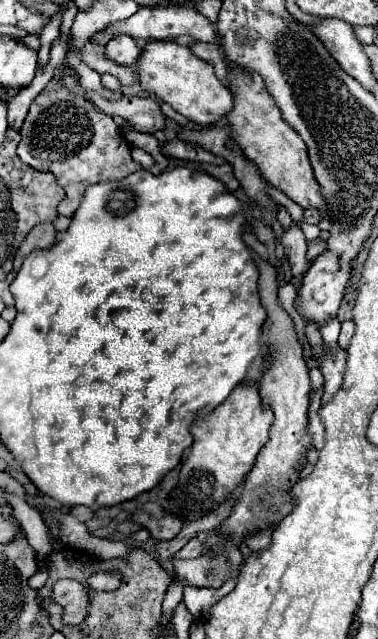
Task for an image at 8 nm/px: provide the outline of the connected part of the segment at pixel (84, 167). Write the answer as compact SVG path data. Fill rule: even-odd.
M67 62L59 64L51 82L33 100L29 114L21 126L21 142L17 154L31 168L55 174L59 186L67 192L67 198L59 204L59 212L63 216L71 216L89 184L123 180L125 176L143 170L143 166L131 158L131 146L125 142L119 126L111 120L111 116L95 110L85 94L73 92L63 86L63 74L75 74L75 70L69 68Z

